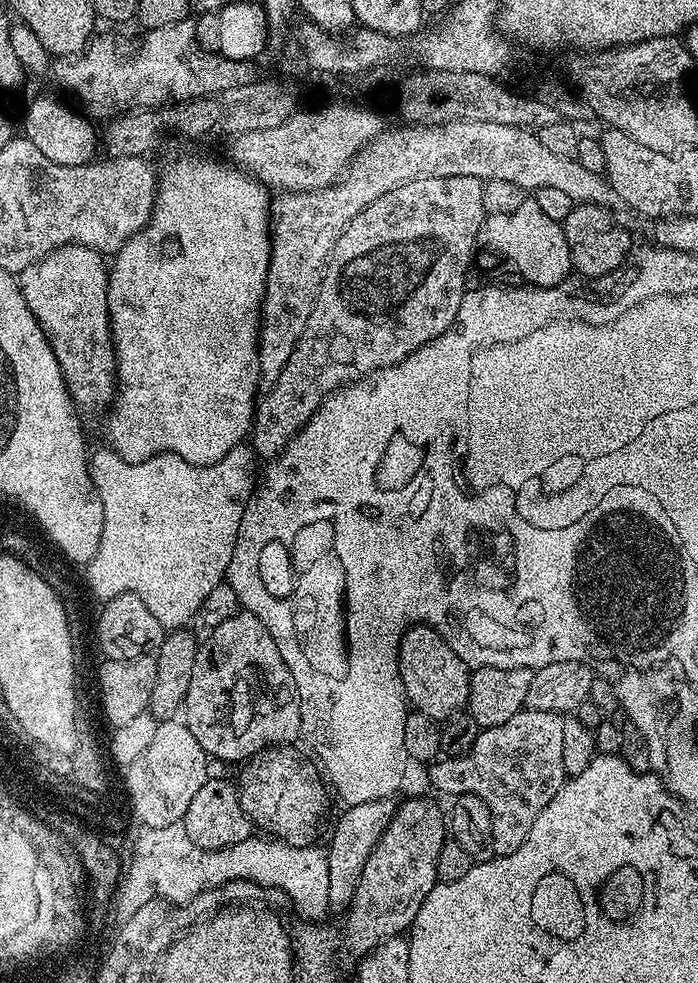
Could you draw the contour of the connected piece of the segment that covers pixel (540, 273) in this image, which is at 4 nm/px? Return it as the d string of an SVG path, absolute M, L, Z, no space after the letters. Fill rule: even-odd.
M525 198L518 210L510 214L485 215L480 227L479 243L492 252L497 252L504 260L509 260L520 271L525 285L549 288L569 279L573 271L570 246L561 221L550 218L534 198Z

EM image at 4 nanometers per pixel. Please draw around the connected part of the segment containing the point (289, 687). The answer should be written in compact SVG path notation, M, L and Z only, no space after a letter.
M240 610L207 633L208 641L196 650L194 674L190 674L190 690L184 699L182 719L190 734L198 738L198 746L213 761L247 762L269 746L292 746L301 739L300 699L296 696L294 678L274 646L274 638L266 626L247 610Z

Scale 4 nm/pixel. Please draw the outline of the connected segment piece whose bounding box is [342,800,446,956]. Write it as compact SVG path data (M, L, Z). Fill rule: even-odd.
M408 800L405 804L401 803L397 807L396 812L392 815L392 821L390 826L386 826L386 830L382 834L380 841L374 846L374 850L370 854L370 858L366 862L366 870L362 870L360 875L360 882L356 889L356 899L352 901L351 904L347 905L346 912L348 912L348 917L344 920L344 936L342 932L342 938L348 942L356 942L356 948L360 952L359 955L367 955L372 949L377 948L382 942L386 942L390 938L399 936L401 934L407 933L411 929L414 918L418 914L418 910L422 906L424 899L430 894L430 890L436 887L438 881L436 878L436 867L438 866L438 853L442 851L442 846L446 839L446 816L440 808L432 800Z

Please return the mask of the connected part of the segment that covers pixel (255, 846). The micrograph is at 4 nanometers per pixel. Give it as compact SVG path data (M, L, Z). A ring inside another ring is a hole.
M183 823L146 829L138 836L132 848L132 865L129 868L127 865L118 896L124 914L137 912L156 901L184 906L187 900L204 894L208 887L218 887L241 878L248 882L254 878L273 882L274 888L281 893L284 891L292 899L293 906L308 915L305 917L309 921L323 921L324 911L329 911L328 853L323 847L295 848L280 842L275 845L277 848L272 848L271 839L253 838L229 848L207 852L190 842L190 834L186 834Z

